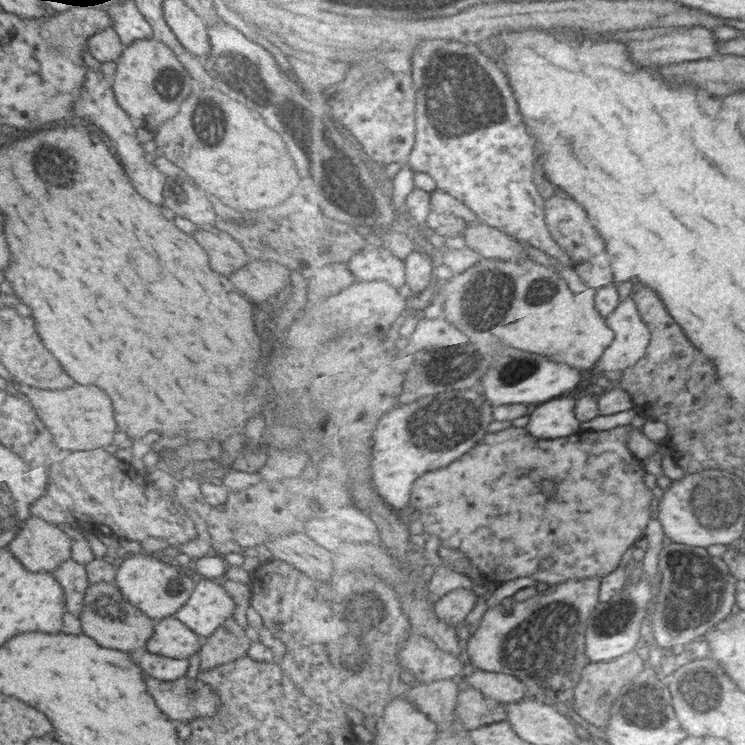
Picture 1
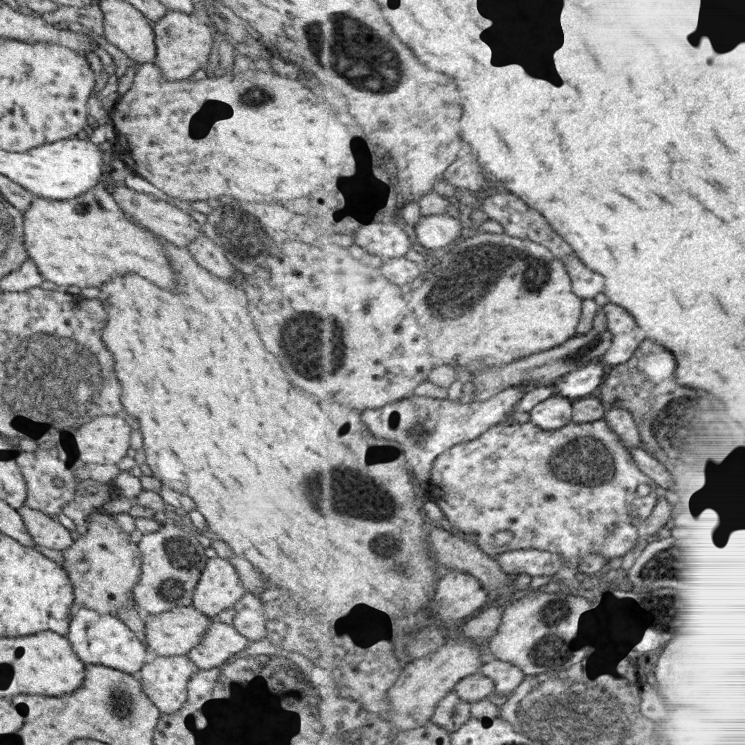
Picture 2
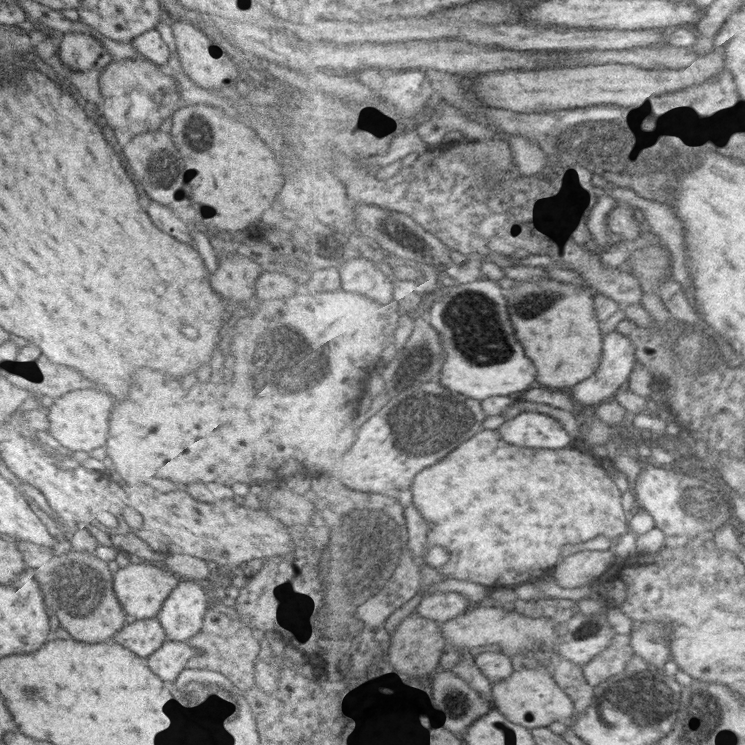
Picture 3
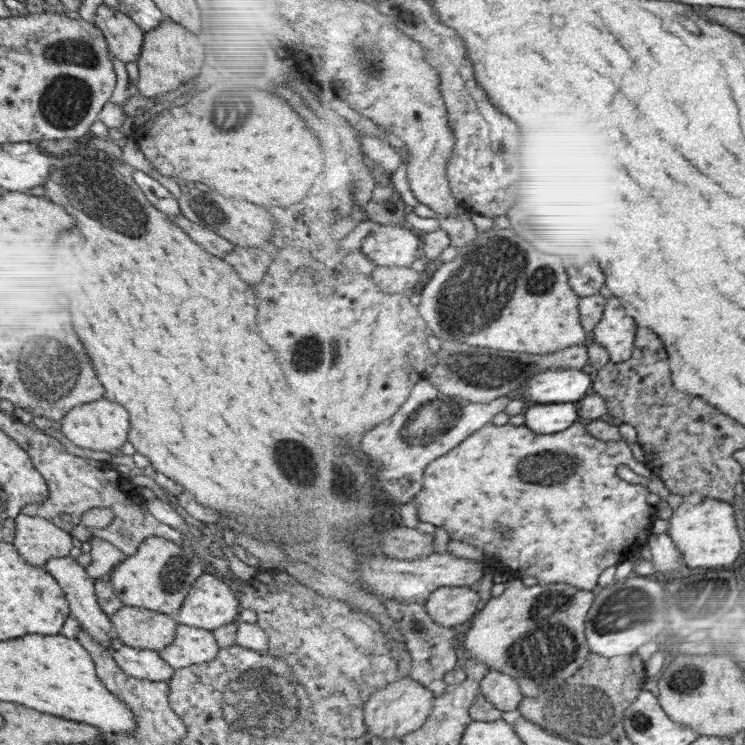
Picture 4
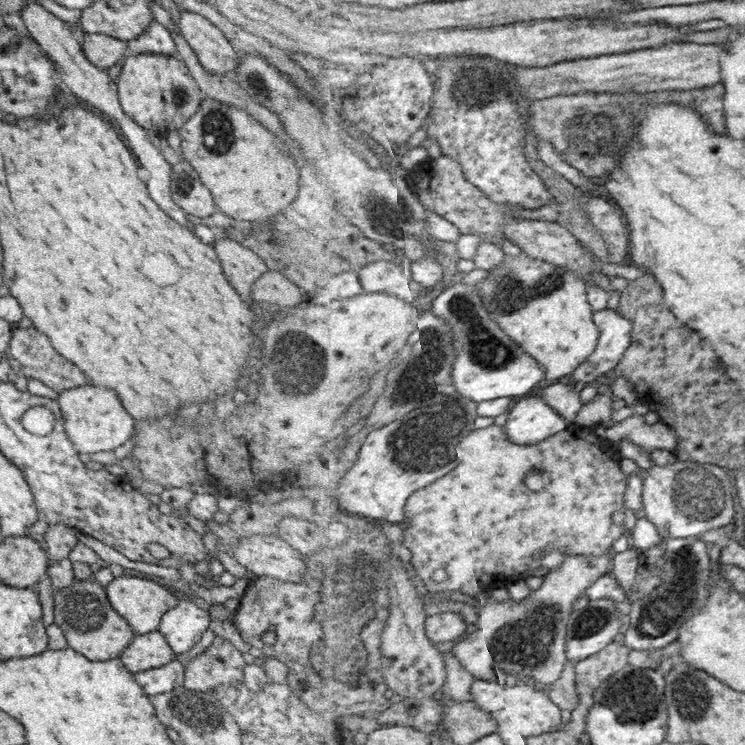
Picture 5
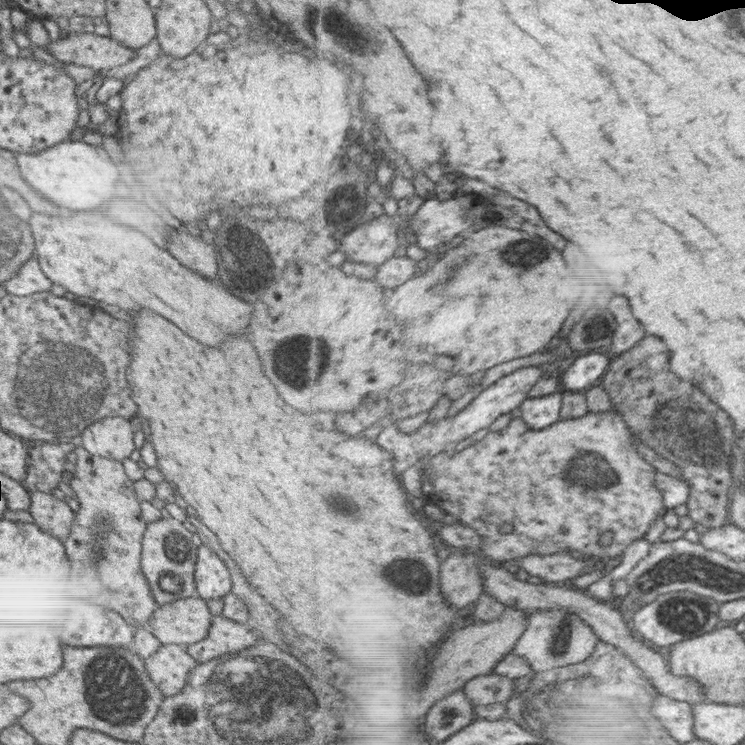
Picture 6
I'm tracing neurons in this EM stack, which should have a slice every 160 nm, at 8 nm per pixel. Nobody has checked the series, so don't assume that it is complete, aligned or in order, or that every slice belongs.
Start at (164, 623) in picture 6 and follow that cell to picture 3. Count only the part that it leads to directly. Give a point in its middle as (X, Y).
(77, 588)

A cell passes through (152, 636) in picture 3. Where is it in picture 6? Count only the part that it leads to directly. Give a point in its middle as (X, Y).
(224, 637)

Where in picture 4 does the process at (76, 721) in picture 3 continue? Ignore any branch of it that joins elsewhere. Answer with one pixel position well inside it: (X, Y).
(54, 675)

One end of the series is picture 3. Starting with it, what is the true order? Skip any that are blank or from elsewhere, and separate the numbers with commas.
3, 5, 1, 4, 2, 6

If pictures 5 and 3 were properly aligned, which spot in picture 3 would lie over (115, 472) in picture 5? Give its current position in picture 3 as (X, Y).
(103, 472)

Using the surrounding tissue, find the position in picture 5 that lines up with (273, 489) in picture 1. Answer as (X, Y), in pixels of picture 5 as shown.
(265, 501)

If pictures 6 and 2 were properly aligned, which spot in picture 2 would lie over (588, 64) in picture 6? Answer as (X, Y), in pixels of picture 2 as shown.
(588, 46)

